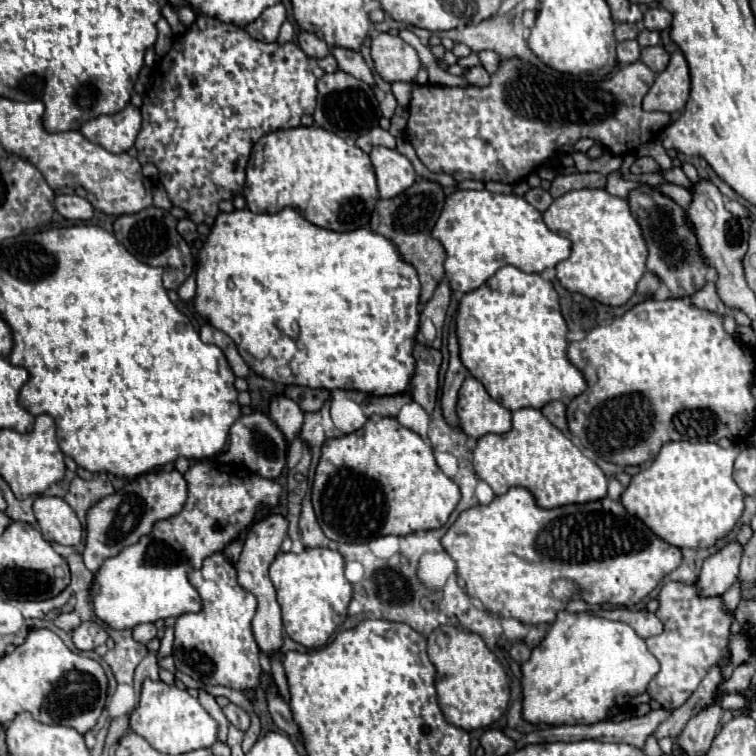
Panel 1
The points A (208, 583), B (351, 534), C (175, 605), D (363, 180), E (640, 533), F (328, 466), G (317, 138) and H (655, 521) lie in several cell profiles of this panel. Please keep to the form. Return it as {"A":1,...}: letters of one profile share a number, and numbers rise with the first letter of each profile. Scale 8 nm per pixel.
{"A":1,"B":2,"C":3,"D":4,"E":5,"F":2,"G":4,"H":6}

